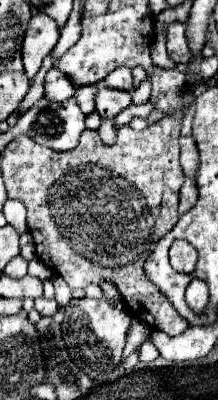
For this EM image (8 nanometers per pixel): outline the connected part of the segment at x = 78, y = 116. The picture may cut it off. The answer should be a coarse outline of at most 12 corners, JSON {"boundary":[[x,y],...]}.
{"boundary":[[74,96],[42,98],[20,116],[22,134],[56,152],[70,152],[86,130]]}

